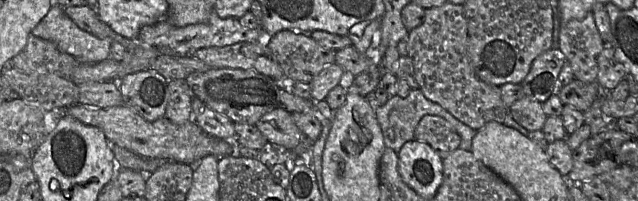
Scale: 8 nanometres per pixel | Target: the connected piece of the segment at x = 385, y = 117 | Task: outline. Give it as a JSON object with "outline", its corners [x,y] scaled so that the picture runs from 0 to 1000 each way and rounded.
{"outline":[[[658,438],[646,443],[635,488],[621,468],[611,483],[602,522],[592,527],[586,552],[600,667],[603,726],[616,741],[622,766],[636,706],[650,692],[650,642],[666,572],[685,572],[696,587],[721,672],[723,711],[719,736],[732,751],[740,746],[741,682],[748,652],[713,587],[688,517],[669,493]]]}

